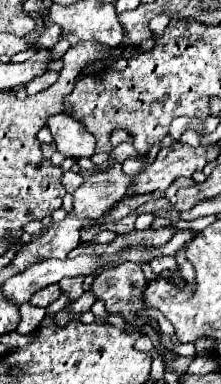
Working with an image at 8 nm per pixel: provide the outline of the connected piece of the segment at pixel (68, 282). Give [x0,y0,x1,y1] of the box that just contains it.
[59,277,85,301]

